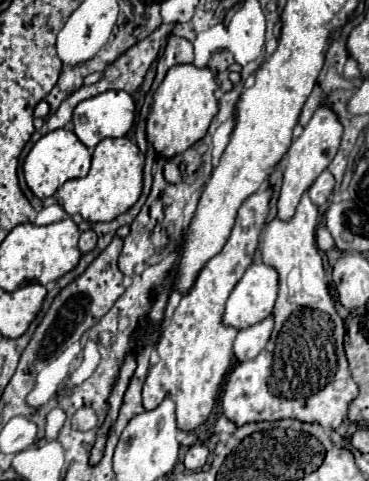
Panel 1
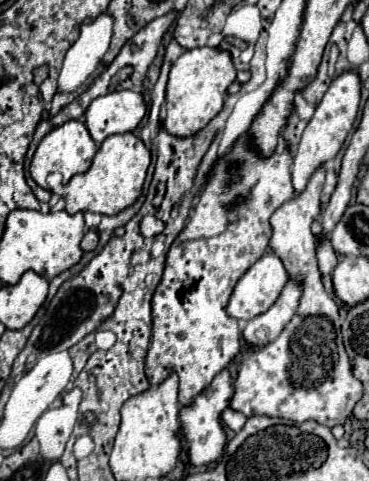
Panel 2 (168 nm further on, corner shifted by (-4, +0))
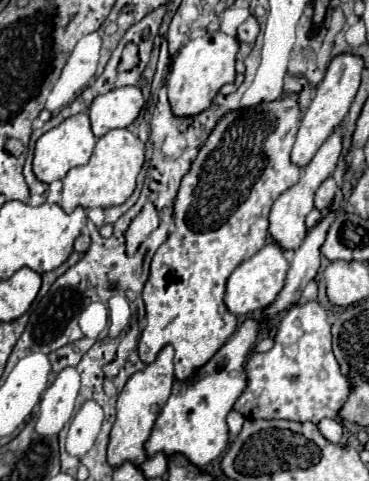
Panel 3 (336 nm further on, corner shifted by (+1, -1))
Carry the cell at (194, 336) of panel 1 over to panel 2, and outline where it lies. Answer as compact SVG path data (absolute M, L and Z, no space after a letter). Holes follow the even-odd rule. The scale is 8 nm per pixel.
M241 136L241 140L235 144L233 152L229 156L217 160L213 166L213 176L209 178L201 200L195 208L193 218L187 222L185 230L177 236L173 242L169 254L163 278L155 290L153 296L153 336L151 346L147 352L145 362L145 374L151 386L161 384L169 374L179 376L179 404L191 406L193 400L213 382L213 378L227 368L227 364L237 356L239 352L239 340L241 332L237 326L237 320L227 316L225 308L231 298L231 292L239 278L249 270L251 264L255 264L267 250L269 238L271 238L271 226L269 218L271 214L289 198L293 198L293 186L291 186L291 154L283 150L281 154L273 154L269 158L261 158L257 150L253 150L247 136ZM235 196L243 196L245 202L233 210L229 210Z

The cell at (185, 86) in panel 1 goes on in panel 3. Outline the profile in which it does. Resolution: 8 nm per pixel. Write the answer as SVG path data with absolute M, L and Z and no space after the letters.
M212 31L204 33L196 39L190 39L178 53L178 57L172 61L172 67L168 71L168 99L172 105L172 111L176 115L192 117L212 103L216 93L222 85L234 81L234 61L240 45L236 35L228 35L224 31Z

